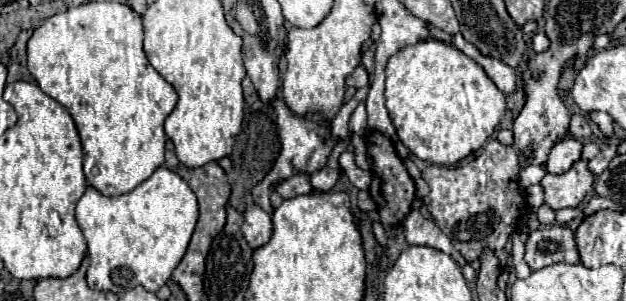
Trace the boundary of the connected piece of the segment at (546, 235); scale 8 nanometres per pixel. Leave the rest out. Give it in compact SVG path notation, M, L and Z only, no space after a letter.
M548 226L530 232L524 262L530 266L530 270L540 270L556 262L580 262L574 232L568 226Z

